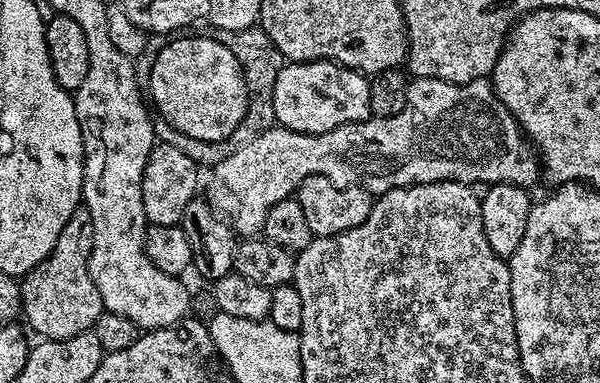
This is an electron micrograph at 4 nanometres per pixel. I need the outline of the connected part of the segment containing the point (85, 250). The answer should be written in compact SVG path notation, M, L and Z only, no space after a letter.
M79 205L68 217L68 225L60 229L60 237L52 249L42 257L40 265L21 276L22 313L25 326L42 339L71 339L93 328L96 317L103 313L102 298L90 276L92 253L92 213Z

